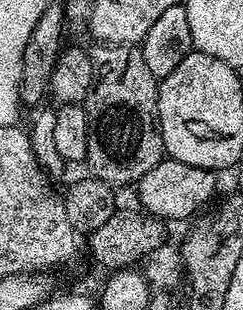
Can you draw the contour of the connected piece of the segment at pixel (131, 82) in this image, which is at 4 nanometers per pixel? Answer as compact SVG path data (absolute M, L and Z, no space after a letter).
M95 44L90 47L89 53L93 64L93 84L87 93L85 109L87 112L87 160L90 177L100 178L103 182L111 183L112 187L120 188L126 182L138 183L149 168L163 161L165 151L163 137L159 131L159 82L149 72L145 64L145 56L138 45L108 46Z

